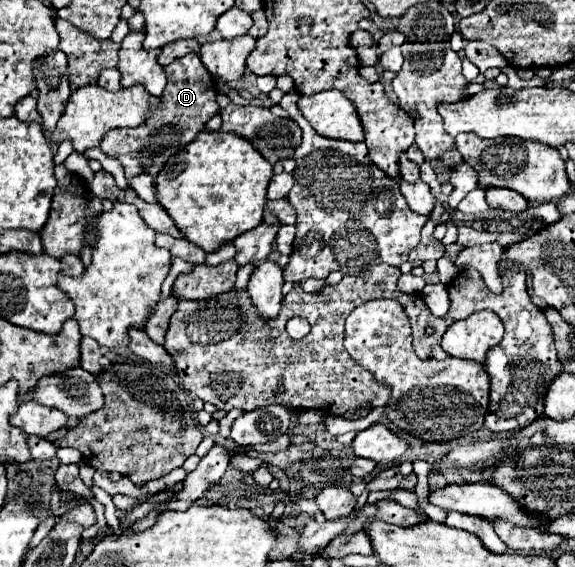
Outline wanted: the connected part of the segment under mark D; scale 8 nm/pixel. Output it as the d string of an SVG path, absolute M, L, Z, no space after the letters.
M188 53L164 69L168 83L162 93L162 107L156 109L152 117L144 121L144 125L134 129L110 129L100 141L100 149L124 165L126 179L132 179L140 173L156 177L168 159L180 153L192 139L196 139L196 135L204 131L210 117L220 111L216 103L216 83L196 53Z

